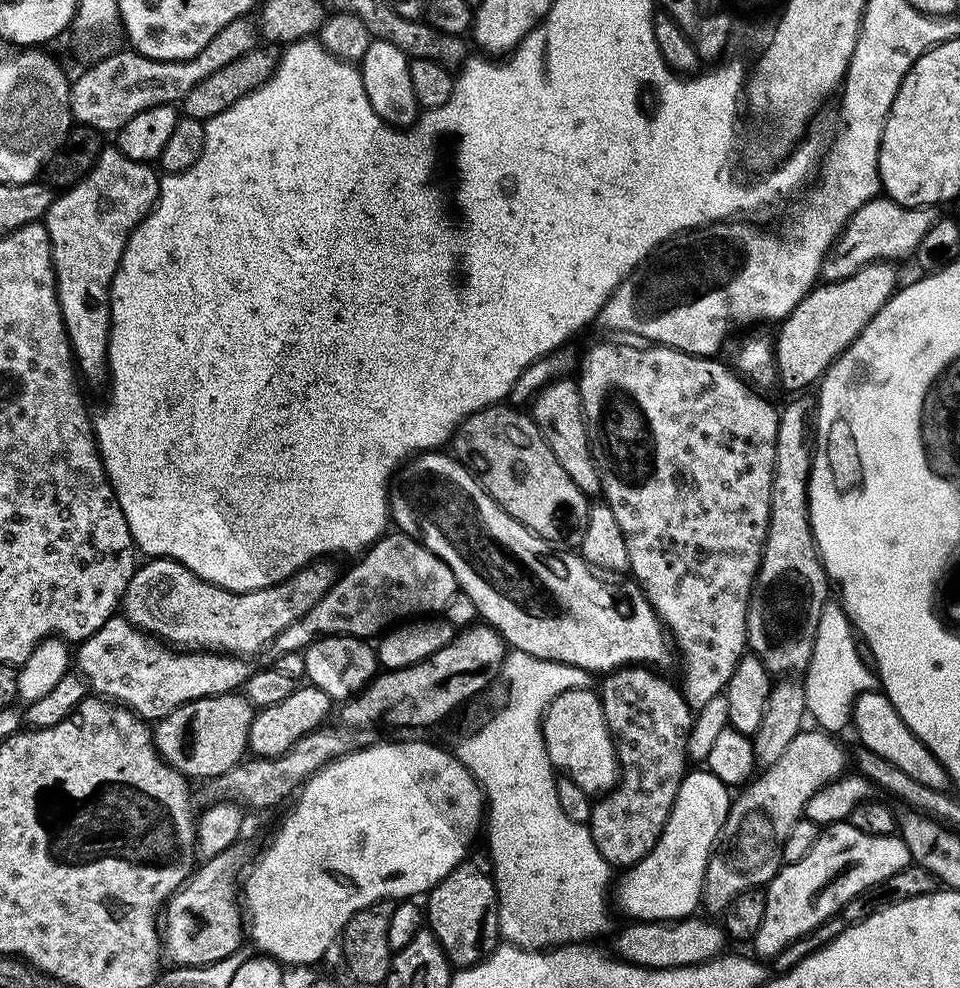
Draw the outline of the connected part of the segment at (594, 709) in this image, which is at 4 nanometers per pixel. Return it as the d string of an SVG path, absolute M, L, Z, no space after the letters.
M595 691L563 692L557 696L542 717L542 743L553 769L557 773L565 772L582 791L595 794L612 791L618 776L616 744L608 731L604 707Z

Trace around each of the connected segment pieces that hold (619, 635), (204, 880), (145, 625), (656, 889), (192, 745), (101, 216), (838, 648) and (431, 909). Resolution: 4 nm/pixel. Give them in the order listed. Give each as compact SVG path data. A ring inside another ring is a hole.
M429 450L419 453L411 457L399 469L398 475L390 485L388 494L390 520L393 525L397 524L404 531L403 535L405 537L417 540L423 548L430 550L439 560L446 562L446 566L450 566L450 570L456 579L457 589L470 596L471 601L474 602L474 606L477 607L479 612L479 619L495 629L509 649L517 648L534 658L553 660L563 664L573 664L593 674L607 674L616 671L618 668L627 668L629 666L660 666L656 664L662 663L667 658L668 648L670 652L670 644L669 641L668 644L664 641L666 629L661 624L656 611L650 606L650 602L644 597L644 591L642 591L639 584L635 582L620 584L617 586L616 592L612 592L611 586L606 581L599 580L596 577L599 575L585 562L583 556L575 551L565 550L563 547L549 544L548 541L543 540L538 534L534 534L526 526L522 526L517 520L510 518L510 514L506 514L506 510L499 508L490 499L487 490L477 482L475 476L456 459L455 455L449 454L447 451L445 452L444 450Z
M231 847L222 854L207 857L204 865L201 863L168 899L162 912L162 952L177 966L202 967L241 951L240 943L246 940L246 924L238 903L236 871L240 864L236 861L236 851Z
M148 558L137 567L136 573L124 591L122 601L123 615L134 627L142 629L149 636L157 637L165 644L177 650L199 650L211 652L219 650L237 658L253 658L264 647L275 645L278 634L286 630L286 626L297 624L321 600L338 579L335 563L321 558L305 568L299 568L288 580L281 584L266 586L262 590L249 592L231 592L225 588L214 586L194 574L186 565L177 560L167 558Z
M702 770L693 778L692 784L700 792L705 792L704 800L697 804L687 804L684 798L677 799L675 812L662 830L660 840L646 858L642 858L633 868L627 869L624 881L620 884L620 904L632 915L633 921L675 922L691 917L696 907L702 904L701 889L704 886L704 871L713 855L712 843L721 839L728 809L732 806L733 797L728 796L729 785L724 784L708 770Z
M239 691L221 696L198 698L168 713L154 728L156 751L165 765L188 778L213 778L226 774L232 767L245 759L248 736L247 696ZM184 736L188 739L188 752L184 752Z
M115 146L105 147L96 165L75 186L61 191L42 219L52 243L56 293L74 364L79 375L92 384L109 379L112 279L116 277L130 234L148 217L160 197L161 177L155 176L152 168L151 163L121 156Z
M829 602L824 605L822 614L818 618L818 630L814 638L814 650L812 651L812 661L808 664L804 671L805 680L802 680L804 691L805 713L812 718L821 731L830 734L838 734L842 728L842 720L848 720L851 715L853 702L858 695L863 692L871 691L876 684L876 678L873 671L864 664L858 648L852 636L854 637L854 625L848 619L847 612L839 603Z
M470 854L442 882L438 882L427 893L426 924L438 938L442 950L448 956L448 963L457 969L469 968L484 957L492 955L498 947L500 935L500 899L496 896L496 881L492 877L492 861L487 855Z

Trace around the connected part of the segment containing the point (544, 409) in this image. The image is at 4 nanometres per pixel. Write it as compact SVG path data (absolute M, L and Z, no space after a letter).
M566 376L557 378L542 388L531 403L530 415L546 438L554 456L561 462L562 468L570 478L574 478L574 484L585 495L594 496L599 492L602 482L592 454L592 438L587 417L584 415L579 383L575 379L568 380L568 378Z

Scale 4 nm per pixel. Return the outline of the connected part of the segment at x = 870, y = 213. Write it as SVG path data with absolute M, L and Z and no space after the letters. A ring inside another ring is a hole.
M887 198L867 200L856 213L848 220L836 237L836 243L831 252L824 258L824 271L822 273L825 281L845 280L865 268L868 264L877 262L901 262L915 253L918 242L926 238L926 230L934 226L938 219L935 207L907 208L898 202Z

